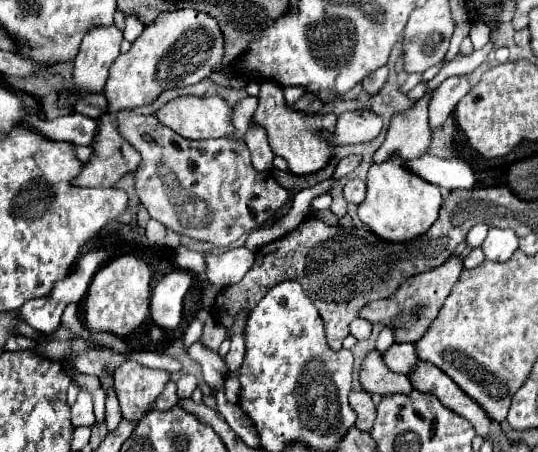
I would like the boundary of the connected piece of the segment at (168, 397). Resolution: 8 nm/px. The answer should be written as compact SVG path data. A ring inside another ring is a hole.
M168 382L168 386L164 388L164 394L156 400L154 408L158 408L158 410L170 410L170 408L178 406L178 402L180 402L180 398L176 394L176 382Z

